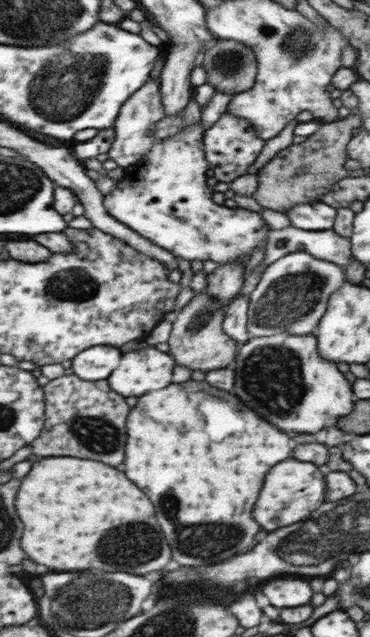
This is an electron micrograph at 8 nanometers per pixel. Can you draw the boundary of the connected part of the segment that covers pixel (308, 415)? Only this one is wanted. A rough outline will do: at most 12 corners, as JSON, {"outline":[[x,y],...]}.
{"outline":[[312,334],[254,337],[233,395],[279,431],[351,413]]}

